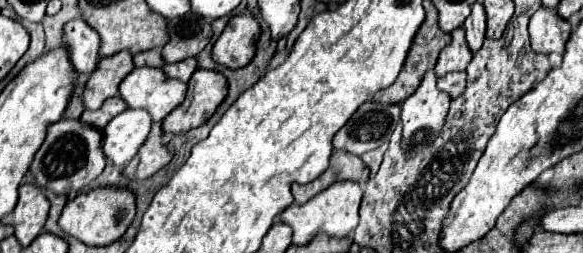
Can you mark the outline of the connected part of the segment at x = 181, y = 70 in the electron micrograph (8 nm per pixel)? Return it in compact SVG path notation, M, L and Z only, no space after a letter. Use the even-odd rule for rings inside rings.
M191 57L191 59L183 59L183 61L179 61L179 63L163 65L161 69L163 69L163 73L165 73L167 77L171 77L171 79L179 79L179 81L187 83L189 77L193 75L193 71L197 69L197 61Z

